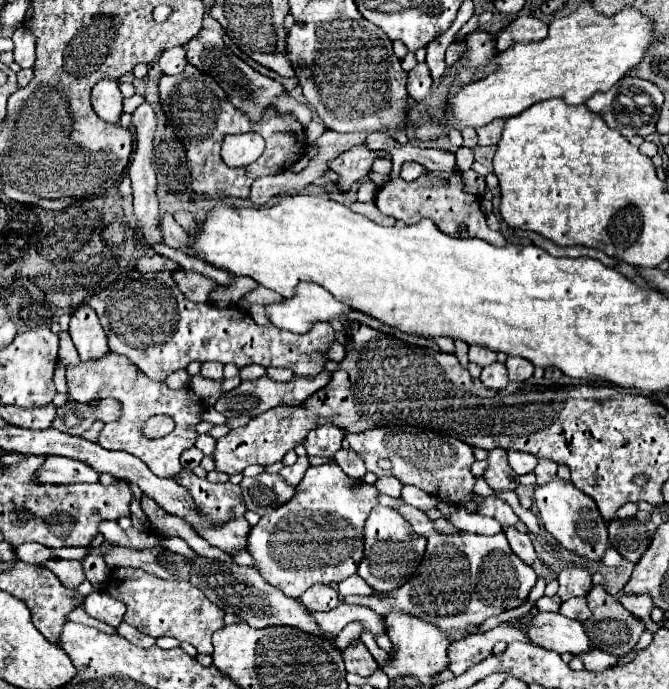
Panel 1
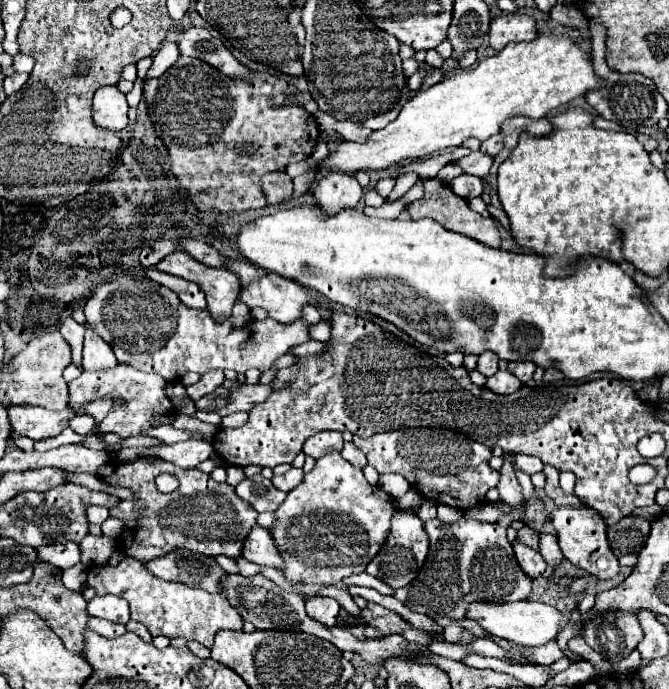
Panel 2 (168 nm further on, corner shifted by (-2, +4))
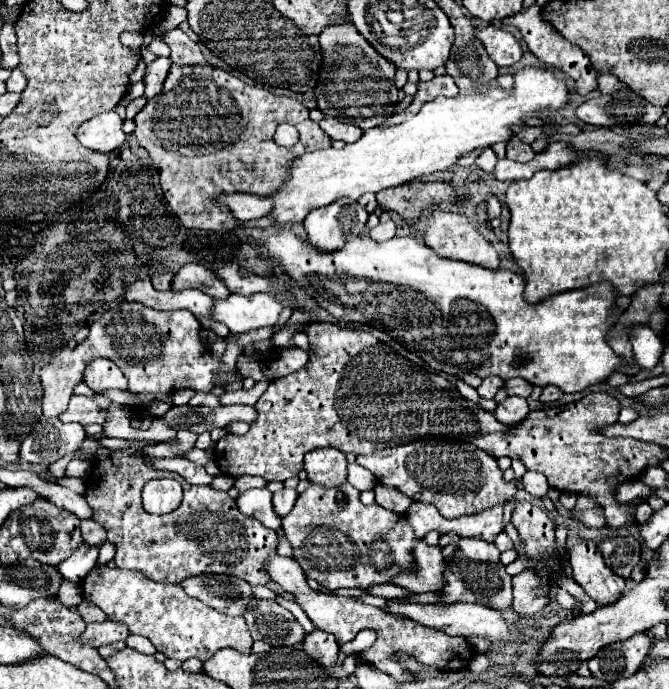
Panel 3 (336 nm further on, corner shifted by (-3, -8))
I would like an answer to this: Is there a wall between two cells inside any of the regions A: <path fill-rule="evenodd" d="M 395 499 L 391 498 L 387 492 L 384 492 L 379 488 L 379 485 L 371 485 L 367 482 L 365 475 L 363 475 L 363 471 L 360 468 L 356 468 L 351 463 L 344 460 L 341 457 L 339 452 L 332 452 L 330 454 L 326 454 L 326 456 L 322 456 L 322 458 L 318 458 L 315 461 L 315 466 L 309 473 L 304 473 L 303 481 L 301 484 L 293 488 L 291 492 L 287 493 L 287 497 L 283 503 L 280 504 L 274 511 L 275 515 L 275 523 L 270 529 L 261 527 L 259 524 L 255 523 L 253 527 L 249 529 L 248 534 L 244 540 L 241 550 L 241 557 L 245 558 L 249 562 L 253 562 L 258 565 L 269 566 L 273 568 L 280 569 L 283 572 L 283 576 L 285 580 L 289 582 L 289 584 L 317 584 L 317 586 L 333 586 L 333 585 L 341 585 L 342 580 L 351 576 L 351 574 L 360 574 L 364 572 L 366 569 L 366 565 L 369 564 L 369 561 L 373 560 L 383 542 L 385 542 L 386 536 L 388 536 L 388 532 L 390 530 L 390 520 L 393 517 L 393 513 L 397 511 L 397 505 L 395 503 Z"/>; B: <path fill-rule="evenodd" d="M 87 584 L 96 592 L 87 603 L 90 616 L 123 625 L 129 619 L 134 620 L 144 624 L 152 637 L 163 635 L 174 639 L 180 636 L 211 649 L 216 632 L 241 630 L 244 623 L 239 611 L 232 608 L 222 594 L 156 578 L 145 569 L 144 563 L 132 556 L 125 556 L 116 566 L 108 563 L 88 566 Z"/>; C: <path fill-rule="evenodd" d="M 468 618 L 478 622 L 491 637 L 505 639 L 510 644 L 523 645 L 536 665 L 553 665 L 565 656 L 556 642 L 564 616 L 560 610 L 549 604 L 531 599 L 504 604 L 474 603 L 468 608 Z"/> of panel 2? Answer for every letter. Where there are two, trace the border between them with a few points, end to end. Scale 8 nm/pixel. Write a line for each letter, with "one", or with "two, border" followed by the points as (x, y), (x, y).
A: two, border (269, 529), (272, 542), (280, 555), (282, 563), (280, 569)
B: two, border (96, 595), (105, 593), (119, 595), (128, 604), (130, 618)
C: two, border (555, 641), (552, 640), (527, 648)

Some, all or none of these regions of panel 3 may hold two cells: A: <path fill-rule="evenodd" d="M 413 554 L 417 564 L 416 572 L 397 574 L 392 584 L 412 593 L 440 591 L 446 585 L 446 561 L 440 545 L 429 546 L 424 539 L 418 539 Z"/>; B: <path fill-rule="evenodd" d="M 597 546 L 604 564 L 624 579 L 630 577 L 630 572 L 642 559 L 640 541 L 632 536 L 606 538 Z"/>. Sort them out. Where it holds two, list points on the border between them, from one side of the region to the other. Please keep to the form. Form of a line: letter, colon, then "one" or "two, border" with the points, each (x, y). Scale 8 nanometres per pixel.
A: one
B: one

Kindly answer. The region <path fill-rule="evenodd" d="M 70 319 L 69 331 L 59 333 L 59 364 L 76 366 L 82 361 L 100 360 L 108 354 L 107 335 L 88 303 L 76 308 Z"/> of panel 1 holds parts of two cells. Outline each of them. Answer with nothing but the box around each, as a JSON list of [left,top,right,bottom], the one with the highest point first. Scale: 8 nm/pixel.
[[68,303,108,360],[58,331,82,366]]

